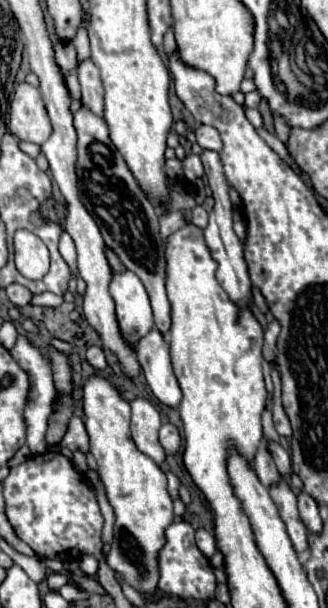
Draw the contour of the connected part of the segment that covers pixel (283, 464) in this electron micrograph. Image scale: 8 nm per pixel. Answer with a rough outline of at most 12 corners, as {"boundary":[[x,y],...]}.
{"boundary":[[267,439],[279,473],[291,473],[291,457],[279,443]]}

